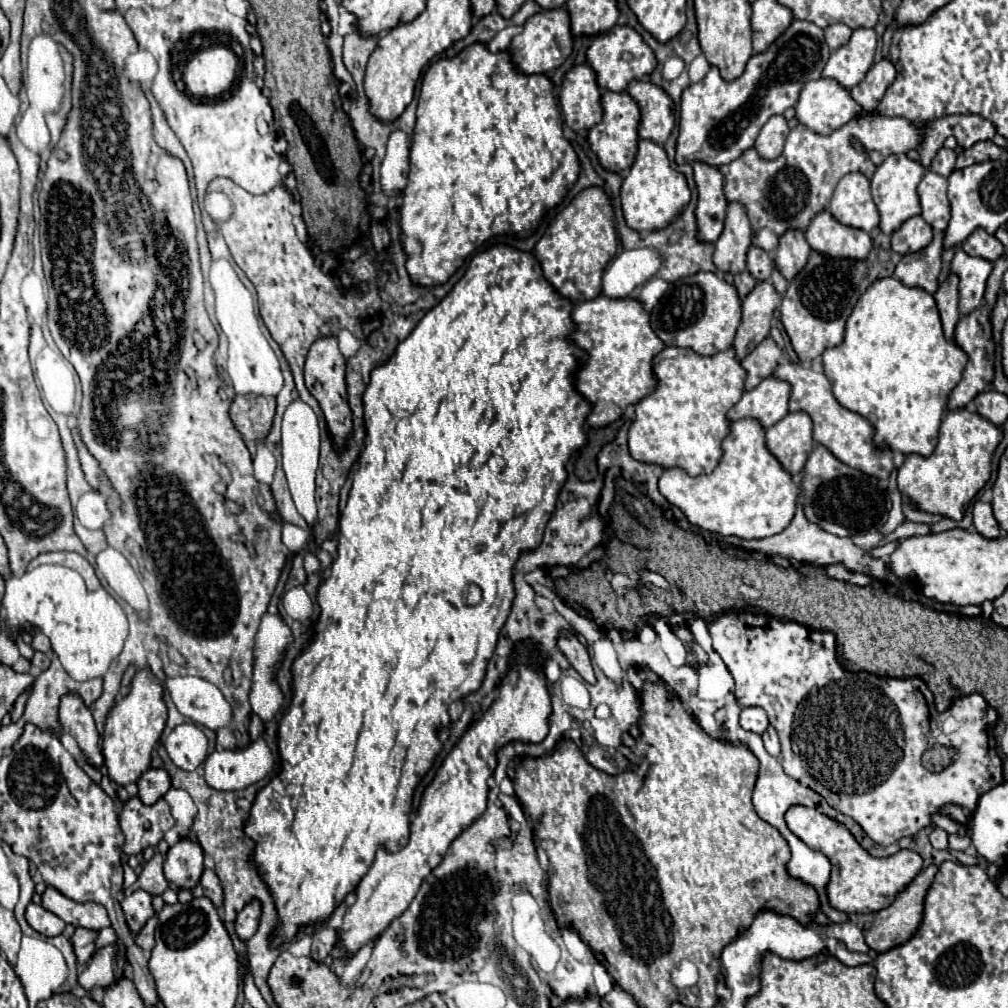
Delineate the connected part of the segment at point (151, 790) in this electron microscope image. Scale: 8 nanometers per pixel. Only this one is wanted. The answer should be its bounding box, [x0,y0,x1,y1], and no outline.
[139,767,171,805]

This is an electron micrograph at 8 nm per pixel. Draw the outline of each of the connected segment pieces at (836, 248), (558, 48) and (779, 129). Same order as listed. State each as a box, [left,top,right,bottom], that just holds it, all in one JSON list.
[[805,209,873,259],[511,9,573,73],[755,115,789,159]]

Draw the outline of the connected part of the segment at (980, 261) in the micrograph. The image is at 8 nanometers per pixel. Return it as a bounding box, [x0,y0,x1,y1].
[951,249,993,315]

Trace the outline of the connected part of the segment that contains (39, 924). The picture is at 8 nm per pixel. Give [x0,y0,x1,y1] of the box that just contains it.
[27,903,65,937]

